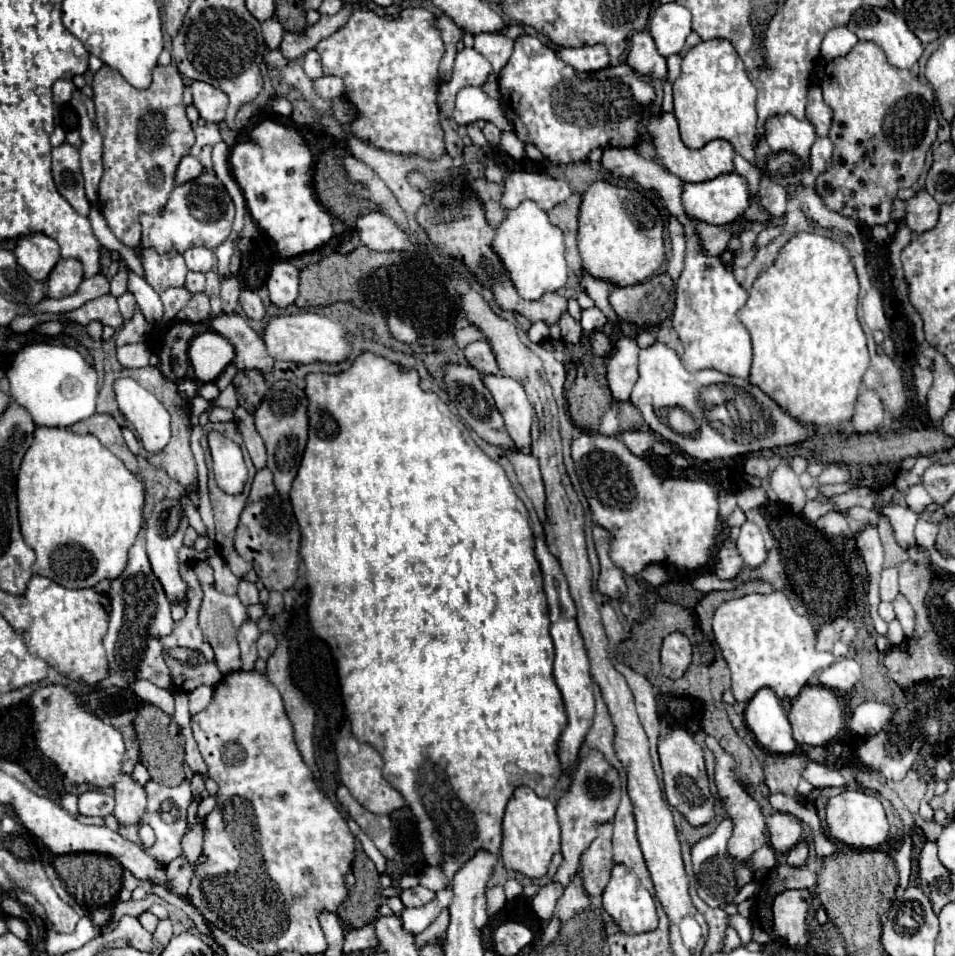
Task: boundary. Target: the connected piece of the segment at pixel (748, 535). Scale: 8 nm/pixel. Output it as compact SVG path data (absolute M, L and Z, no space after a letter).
M746 520L740 526L740 536L738 536L736 544L738 544L738 550L744 558L744 564L754 566L754 568L766 560L766 554L772 549L764 544L760 528L750 520Z

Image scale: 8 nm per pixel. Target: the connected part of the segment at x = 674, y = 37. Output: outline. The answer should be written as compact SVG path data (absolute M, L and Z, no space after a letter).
M676 2L662 4L650 20L650 34L662 56L678 54L690 32L690 10Z

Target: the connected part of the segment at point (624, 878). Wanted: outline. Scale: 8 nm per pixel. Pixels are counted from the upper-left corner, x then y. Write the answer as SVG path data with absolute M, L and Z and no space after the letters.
M614 864L612 878L602 894L602 906L626 934L642 934L658 926L650 892L624 864Z

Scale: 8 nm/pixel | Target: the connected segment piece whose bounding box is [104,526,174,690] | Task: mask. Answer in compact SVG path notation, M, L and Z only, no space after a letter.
M146 526L140 528L138 540L130 548L128 566L126 570L112 582L108 596L112 598L112 612L110 612L110 626L104 636L104 648L108 654L110 670L118 672L124 680L150 680L158 688L172 688L170 668L162 658L162 636L172 632L174 620L170 616L170 602L154 576L148 556L146 556Z

